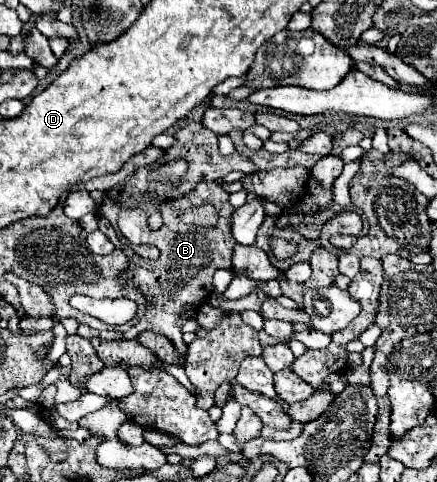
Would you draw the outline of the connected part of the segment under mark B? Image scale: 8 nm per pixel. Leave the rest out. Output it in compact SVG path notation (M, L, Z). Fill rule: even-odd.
M203 181L199 183L191 193L187 193L181 199L175 199L171 203L161 205L163 211L163 227L157 231L157 247L161 251L161 257L157 261L147 261L143 257L129 257L129 281L139 289L143 289L143 295L149 297L147 313L139 323L124 333L113 330L101 330L90 328L88 325L79 324L77 334L85 339L99 337L103 340L134 339L142 331L157 331L173 341L177 351L185 357L187 345L181 339L181 325L185 319L181 317L181 311L189 305L199 305L201 299L209 297L213 293L213 273L223 267L231 269L231 257L233 257L233 245L235 239L231 235L231 213L233 205L229 203L229 193L223 189L219 181ZM199 205L213 205L217 207L217 225L213 227L199 227L193 223L183 223L181 213L185 213L189 207ZM137 277L137 279L135 279Z

